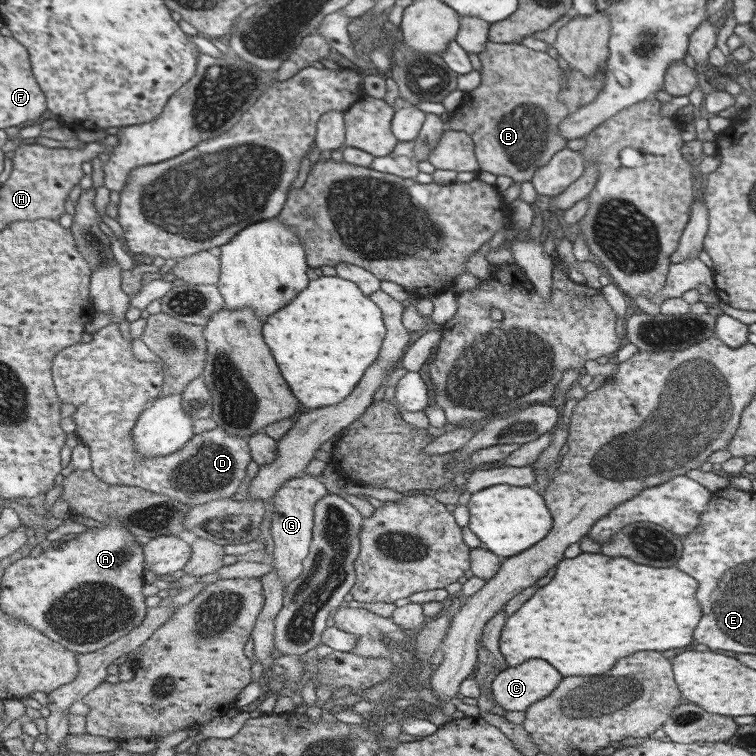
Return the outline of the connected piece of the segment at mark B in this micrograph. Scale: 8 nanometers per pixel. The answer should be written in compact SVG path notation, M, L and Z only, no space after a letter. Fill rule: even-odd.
M488 40L485 43L485 48L477 55L481 62L481 71L479 72L480 83L477 85L477 88L463 93L462 104L450 113L449 130L466 132L472 138L472 142L475 146L475 155L480 162L481 171L488 172L496 177L507 176L513 180L517 180L518 183L530 182L530 179L536 174L537 169L540 169L542 166L547 166L548 162L552 160L557 152L566 149L566 141L564 138L561 138L559 131L560 122L564 121L565 117L567 117L569 113L573 113L576 108L574 105L567 105L557 100L558 92L561 90L562 84L565 84L566 78L563 76L565 70L561 69L561 62L557 62L557 58L553 58L553 54L531 50L529 47L523 46L520 42L494 43Z

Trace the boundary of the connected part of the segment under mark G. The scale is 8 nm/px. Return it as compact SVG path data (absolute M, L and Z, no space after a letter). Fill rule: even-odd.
M302 472L282 485L271 498L273 513L269 533L273 540L273 552L268 561L271 563L273 574L285 585L300 576L304 558L308 556L308 550L311 548L313 509L316 502L326 494L327 490L319 477Z

